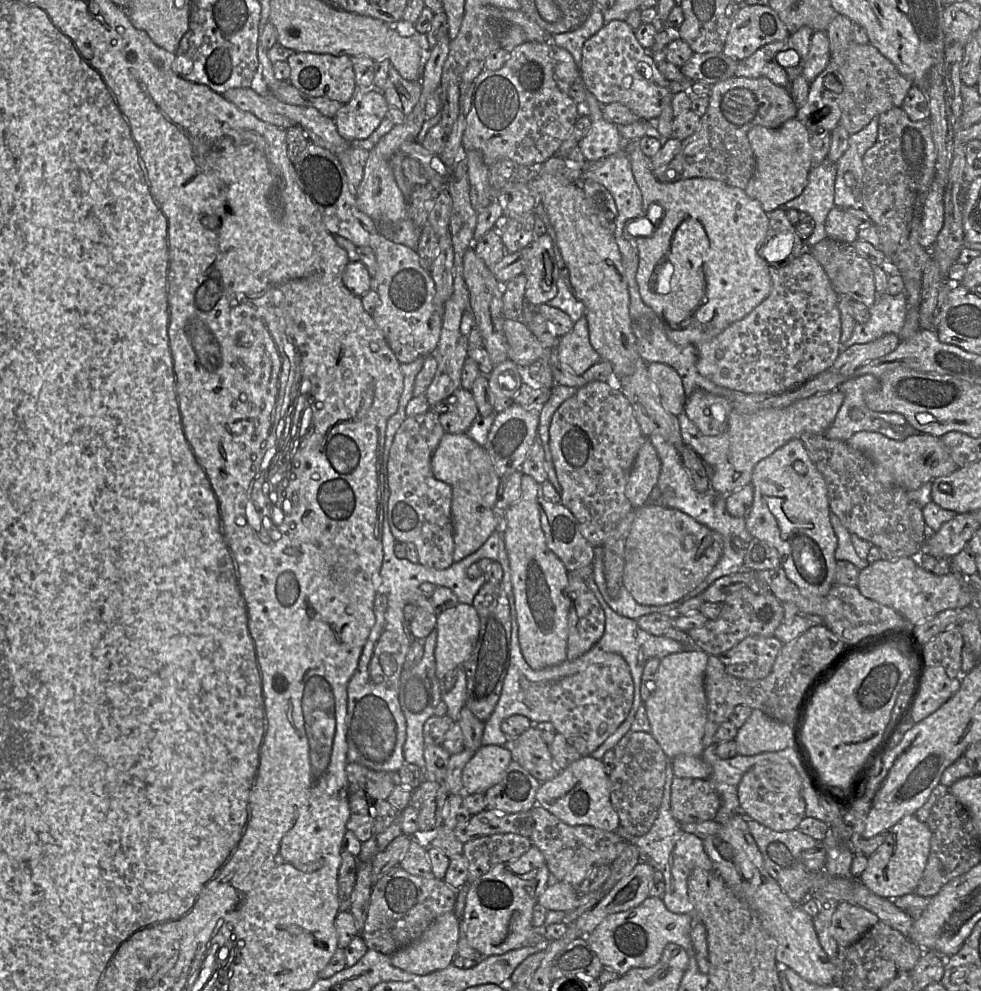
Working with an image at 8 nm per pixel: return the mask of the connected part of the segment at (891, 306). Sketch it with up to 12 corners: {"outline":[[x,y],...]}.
{"outline":[[880,294],[866,323],[855,323],[842,350],[898,335],[906,294]]}

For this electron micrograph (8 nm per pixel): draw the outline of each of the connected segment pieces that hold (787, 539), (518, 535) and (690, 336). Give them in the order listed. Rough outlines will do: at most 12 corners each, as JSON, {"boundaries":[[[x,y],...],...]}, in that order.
{"boundaries":[[[799,438],[754,467],[753,536],[804,593],[834,583],[826,482]],[[523,474],[503,527],[519,643],[567,660],[568,570],[546,544],[541,485]],[[627,142],[641,298],[680,346],[771,292],[769,215],[719,180],[659,182]]]}

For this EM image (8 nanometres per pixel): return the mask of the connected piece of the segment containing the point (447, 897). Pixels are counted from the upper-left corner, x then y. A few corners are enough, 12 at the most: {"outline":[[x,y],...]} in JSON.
{"outline":[[396,866],[373,884],[361,936],[392,955],[454,912],[456,890]]}

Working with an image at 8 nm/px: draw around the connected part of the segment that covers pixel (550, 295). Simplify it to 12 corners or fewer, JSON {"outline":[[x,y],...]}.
{"outline":[[545,233],[526,248],[525,300],[557,295],[559,268]]}

